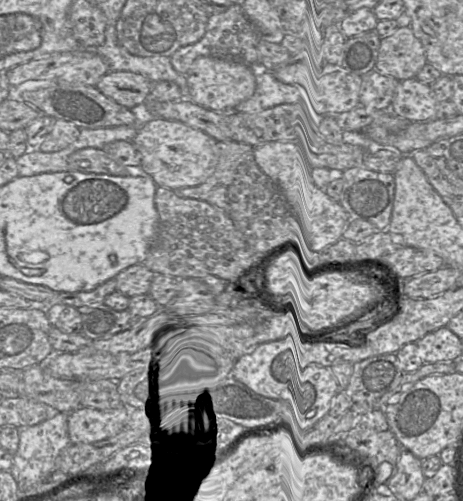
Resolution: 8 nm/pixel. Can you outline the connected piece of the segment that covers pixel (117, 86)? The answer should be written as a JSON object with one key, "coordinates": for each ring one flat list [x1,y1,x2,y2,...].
{"coordinates":[[108,71,94,87,116,103,135,108,146,102,154,84,143,75,130,71]]}

